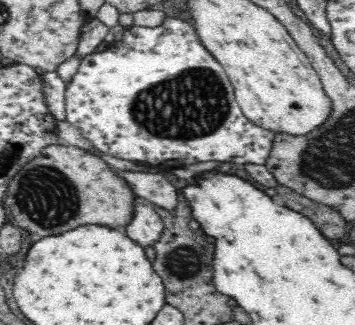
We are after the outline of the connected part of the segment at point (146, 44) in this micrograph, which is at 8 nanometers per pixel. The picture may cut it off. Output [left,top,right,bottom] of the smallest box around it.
[65,18,275,170]

